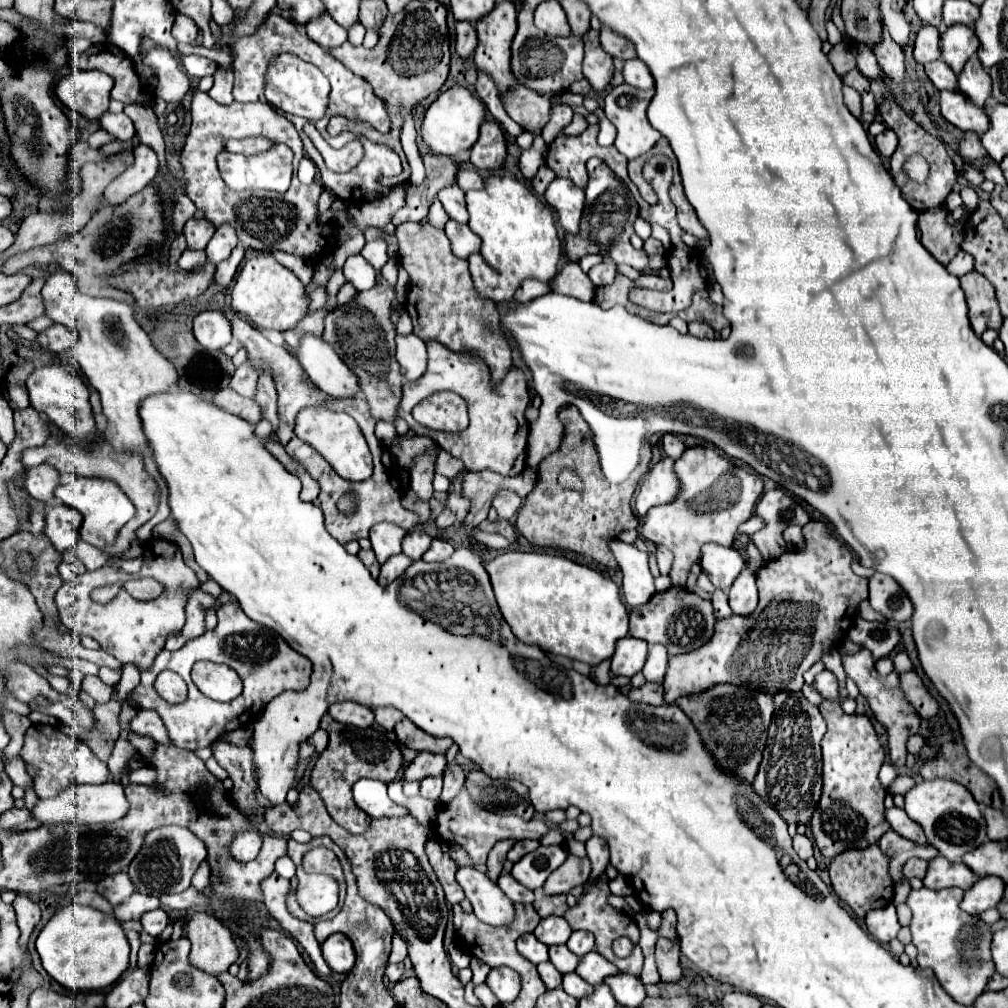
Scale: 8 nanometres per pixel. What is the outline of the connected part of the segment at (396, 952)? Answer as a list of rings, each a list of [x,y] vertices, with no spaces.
[[[395,931],[395,935],[393,935],[393,949],[391,949],[391,957],[389,957],[388,963],[401,963],[405,957],[407,957],[407,943]]]

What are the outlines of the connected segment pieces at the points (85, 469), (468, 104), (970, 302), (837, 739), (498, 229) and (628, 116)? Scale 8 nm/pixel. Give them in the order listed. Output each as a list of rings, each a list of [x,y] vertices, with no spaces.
[[[99,439],[97,443],[93,443],[91,447],[81,447],[81,445],[73,445],[73,447],[67,447],[65,443],[47,443],[43,447],[33,447],[33,449],[25,449],[21,453],[21,463],[29,469],[29,467],[37,467],[37,465],[53,465],[61,475],[65,473],[75,473],[75,475],[85,475],[85,477],[101,477],[101,479],[109,479],[113,483],[119,485],[119,489],[131,499],[131,503],[135,505],[137,513],[135,517],[125,523],[125,527],[119,531],[119,537],[115,541],[115,545],[111,545],[107,549],[107,553],[121,553],[125,549],[129,549],[131,541],[137,539],[137,529],[147,523],[155,511],[157,511],[157,505],[159,505],[159,489],[157,489],[157,483],[155,479],[145,471],[143,467],[143,459],[141,455],[127,455],[127,453],[115,453],[115,449],[105,441],[105,439]]]
[[[451,87],[443,91],[427,109],[423,125],[421,125],[421,139],[433,151],[441,155],[457,155],[463,149],[471,149],[479,137],[479,127],[485,121],[485,105],[481,99],[467,87]]]
[[[967,273],[965,277],[961,277],[961,287],[965,291],[965,301],[969,307],[969,321],[973,331],[977,335],[981,335],[985,329],[999,331],[1003,315],[995,299],[993,285],[979,273]]]
[[[825,701],[819,711],[827,721],[827,733],[821,741],[823,795],[809,825],[819,851],[831,859],[845,849],[865,849],[889,831],[883,805],[885,789],[877,781],[885,749],[867,715],[847,715],[837,701]]]
[[[491,175],[491,177],[485,179],[485,189],[467,191],[465,199],[467,199],[469,215],[471,215],[469,227],[471,227],[473,233],[477,233],[483,239],[479,253],[481,253],[483,261],[493,269],[489,273],[471,273],[473,285],[479,293],[479,297],[491,299],[493,303],[507,303],[525,279],[537,279],[537,281],[549,283],[557,275],[561,241],[557,237],[551,207],[545,205],[543,201],[539,201],[525,183],[511,179],[511,177],[505,177],[505,175]]]
[[[627,83],[623,85],[617,85],[613,87],[607,95],[605,95],[605,101],[603,101],[603,111],[605,111],[605,117],[617,127],[617,137],[615,137],[615,147],[627,157],[627,159],[635,159],[643,153],[647,153],[655,143],[657,139],[661,137],[661,133],[657,129],[651,127],[651,123],[647,121],[647,105],[649,101],[653,99],[653,89],[635,89]]]

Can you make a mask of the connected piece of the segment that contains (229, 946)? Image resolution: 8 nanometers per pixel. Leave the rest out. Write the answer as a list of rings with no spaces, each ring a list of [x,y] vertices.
[[[193,913],[185,925],[185,933],[193,945],[189,953],[191,967],[207,975],[217,977],[225,973],[229,965],[235,963],[239,957],[231,931],[211,913]]]

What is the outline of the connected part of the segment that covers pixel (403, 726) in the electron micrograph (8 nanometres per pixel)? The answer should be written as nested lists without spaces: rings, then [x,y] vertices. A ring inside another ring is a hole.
[[[403,719],[397,727],[395,727],[395,735],[397,739],[415,751],[431,751],[431,753],[445,753],[453,741],[439,741],[433,735],[427,735],[425,731],[421,731],[417,725],[413,725],[409,719]]]

